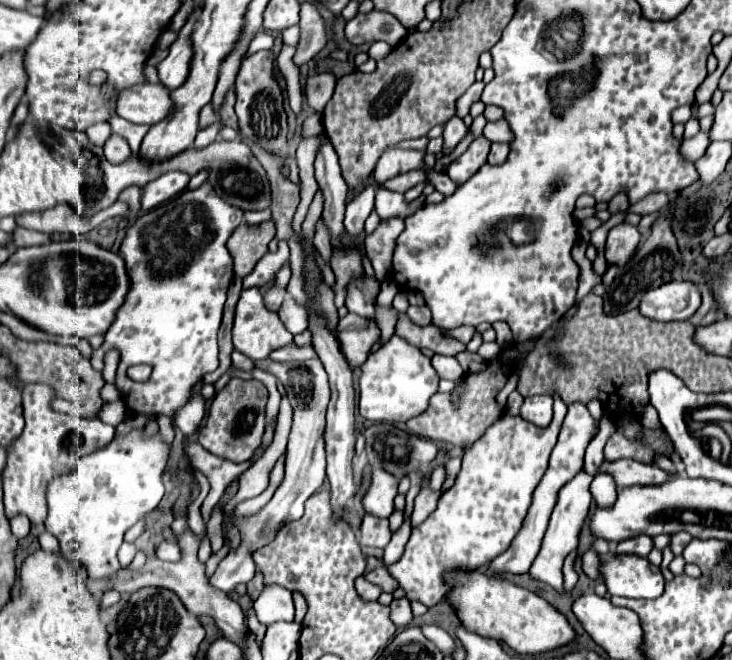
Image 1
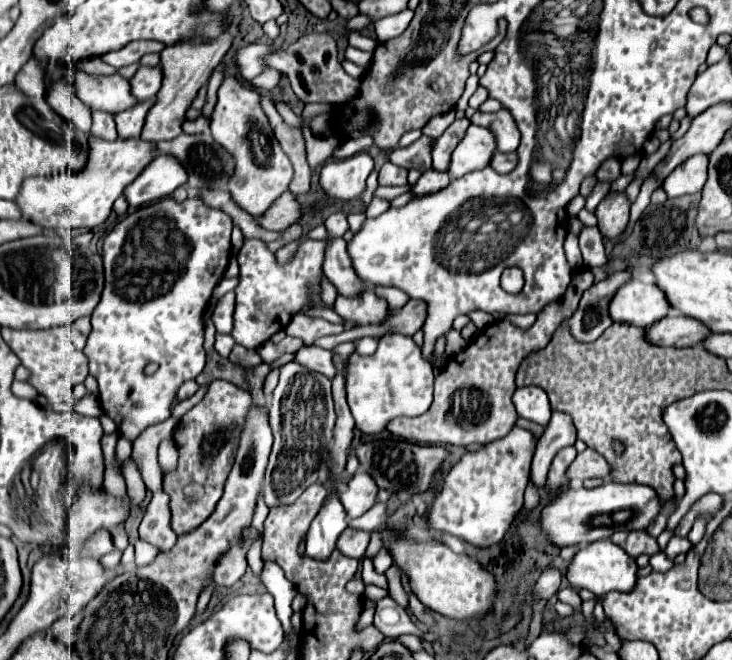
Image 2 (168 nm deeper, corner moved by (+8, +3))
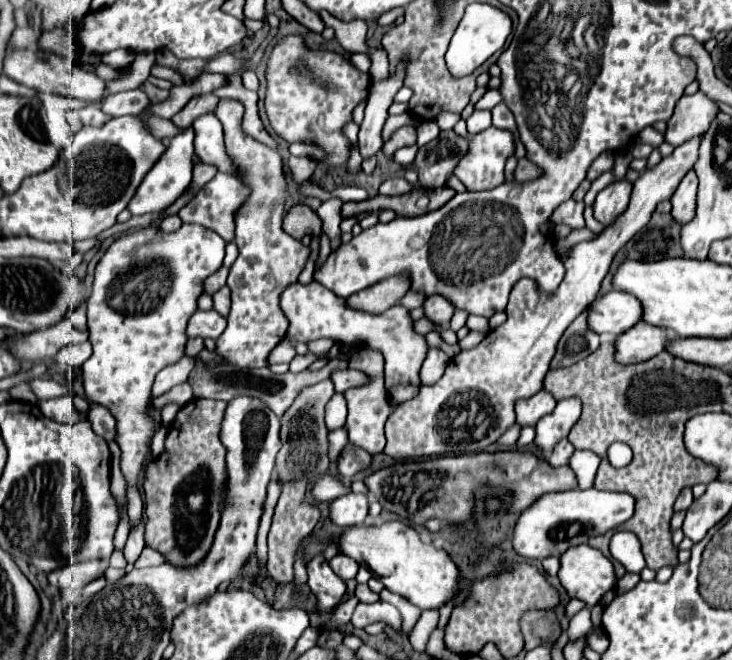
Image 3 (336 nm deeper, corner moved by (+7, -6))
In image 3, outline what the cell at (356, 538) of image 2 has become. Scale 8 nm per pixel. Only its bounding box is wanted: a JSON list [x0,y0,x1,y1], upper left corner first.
[329,555,359,581]

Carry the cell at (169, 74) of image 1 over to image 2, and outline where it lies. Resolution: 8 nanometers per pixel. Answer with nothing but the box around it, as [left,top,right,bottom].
[130,66,162,100]

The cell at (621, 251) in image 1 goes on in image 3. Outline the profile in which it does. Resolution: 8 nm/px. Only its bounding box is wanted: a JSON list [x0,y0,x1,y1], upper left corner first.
[593,179,631,225]

